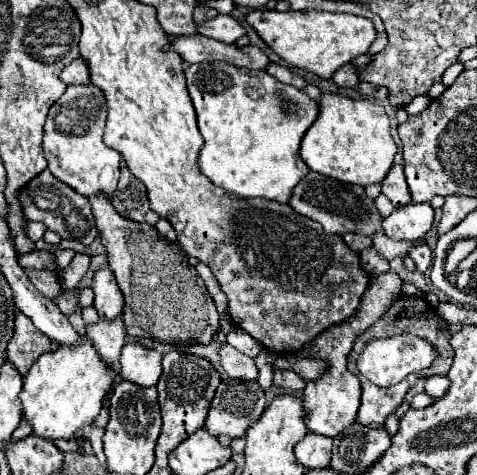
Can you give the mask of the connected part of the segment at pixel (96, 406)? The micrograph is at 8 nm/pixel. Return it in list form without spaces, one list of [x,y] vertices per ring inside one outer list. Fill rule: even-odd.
[[[84,335],[82,345],[60,345],[56,351],[44,353],[24,377],[20,393],[24,419],[32,423],[34,435],[44,439],[70,439],[80,427],[90,425],[102,409],[102,401],[112,387],[112,367],[100,361],[92,341]]]

